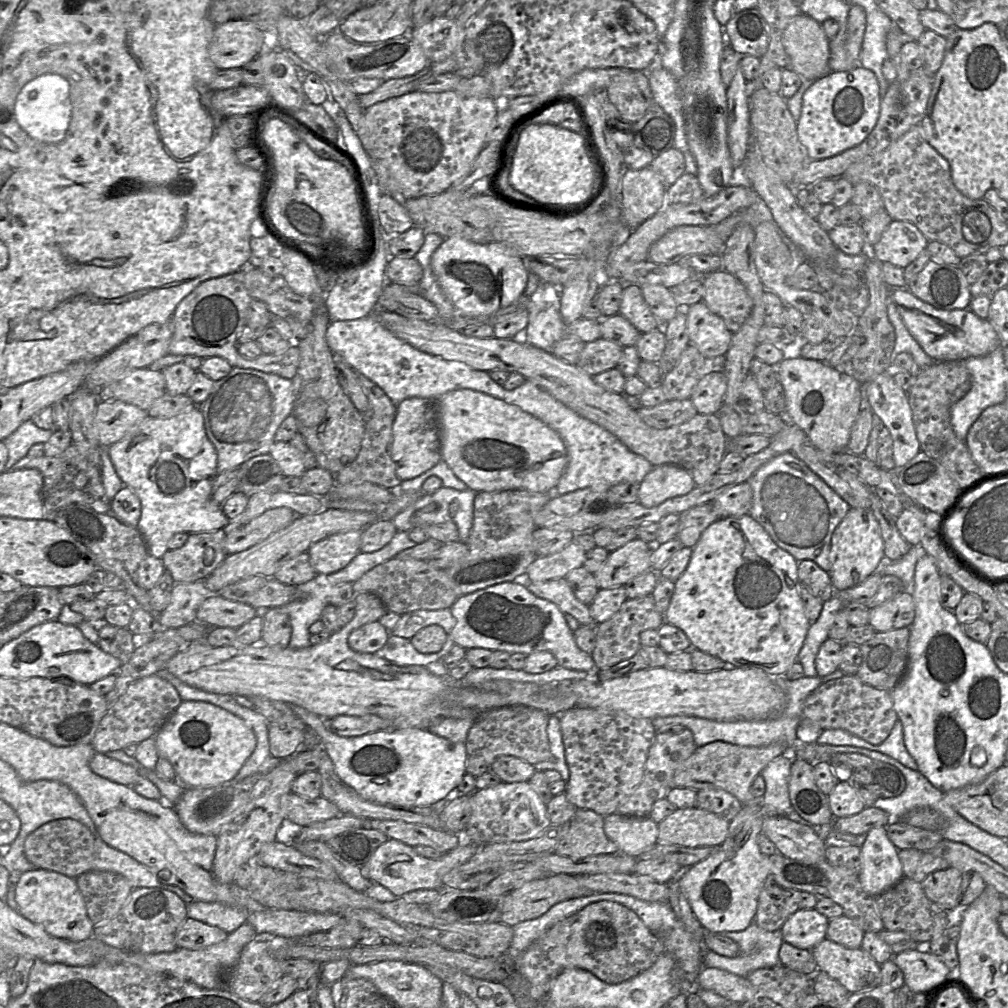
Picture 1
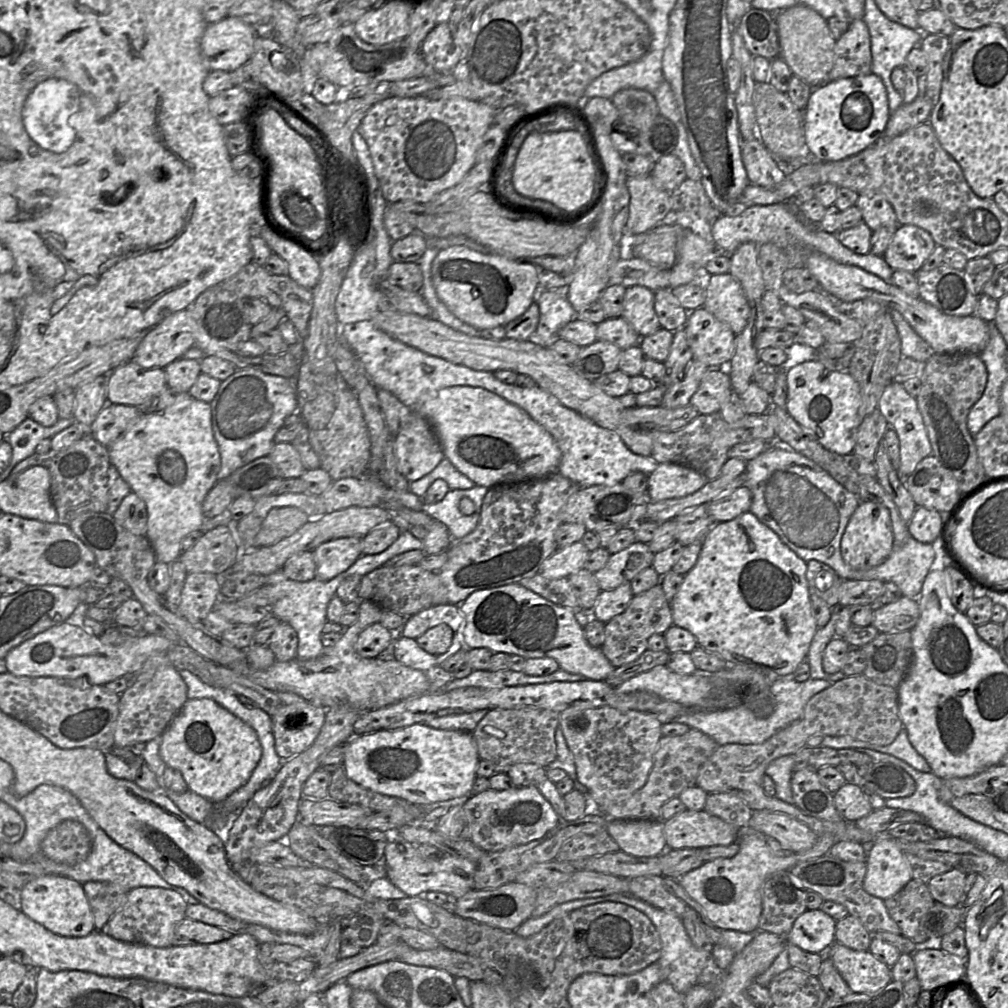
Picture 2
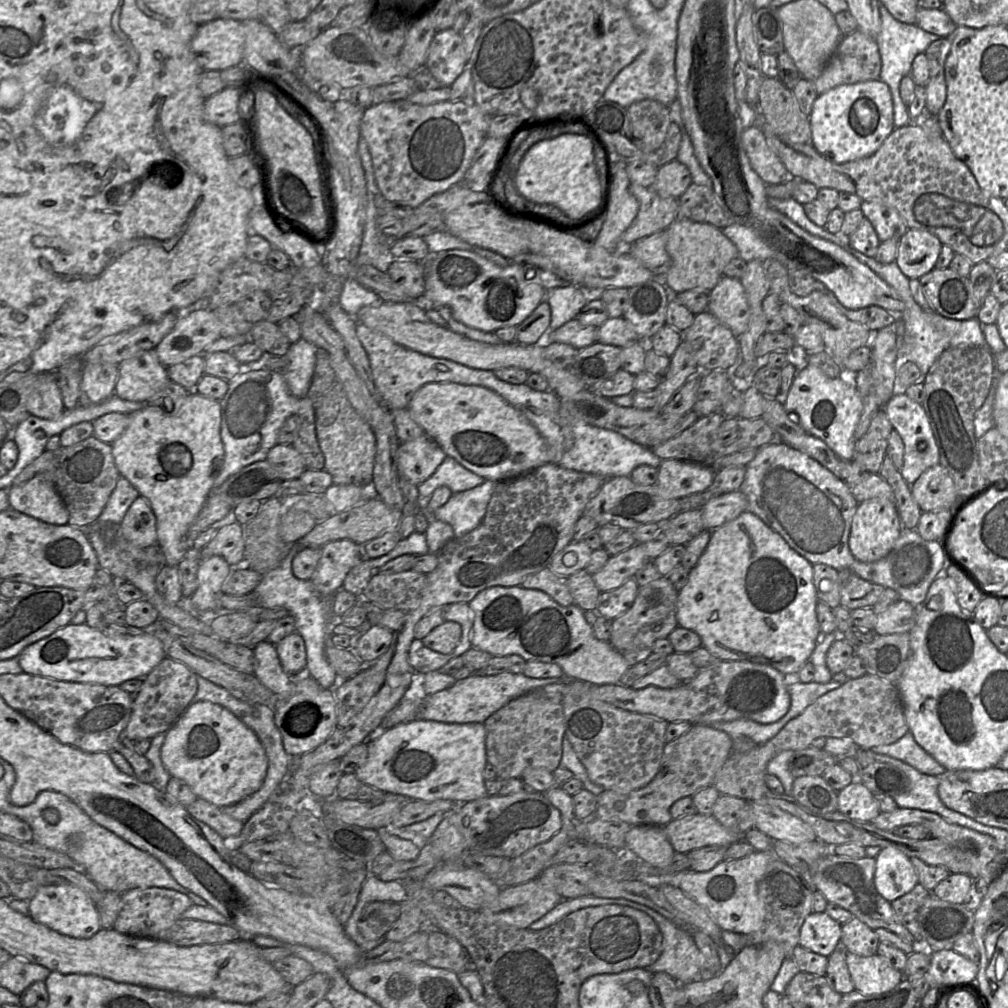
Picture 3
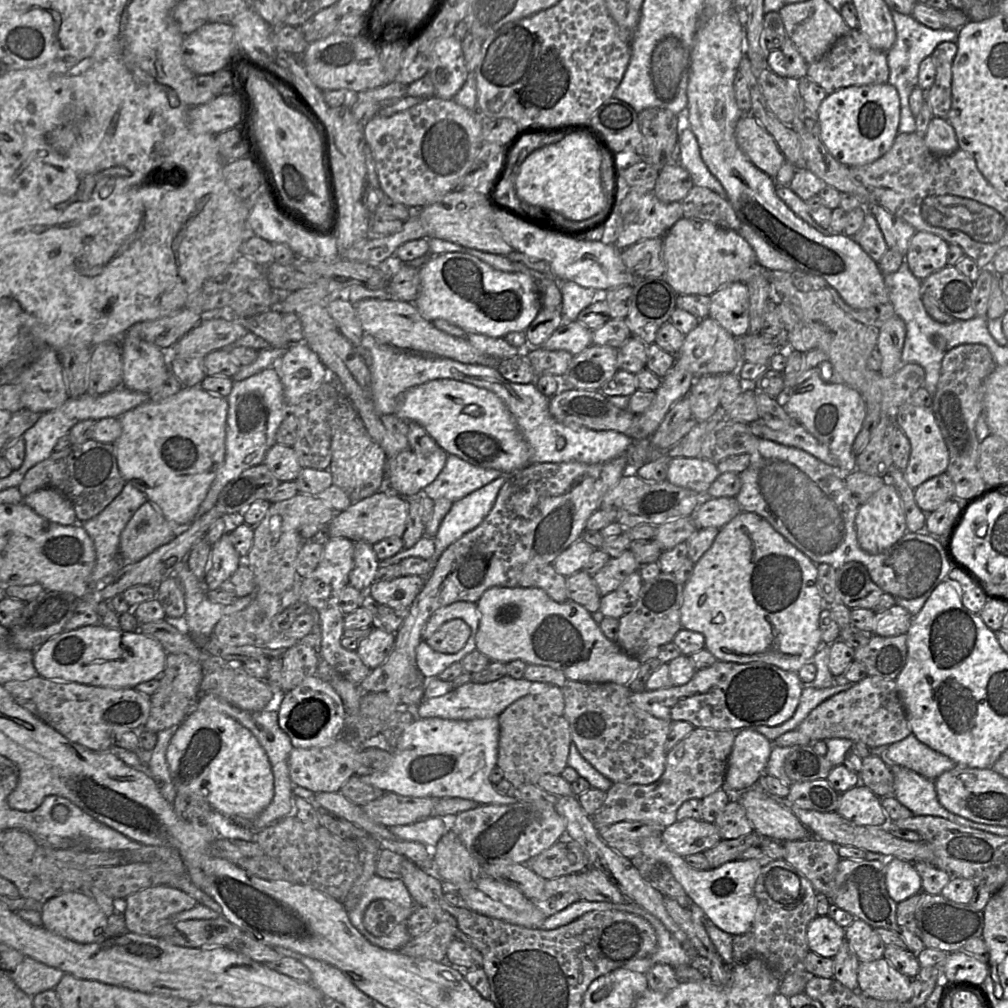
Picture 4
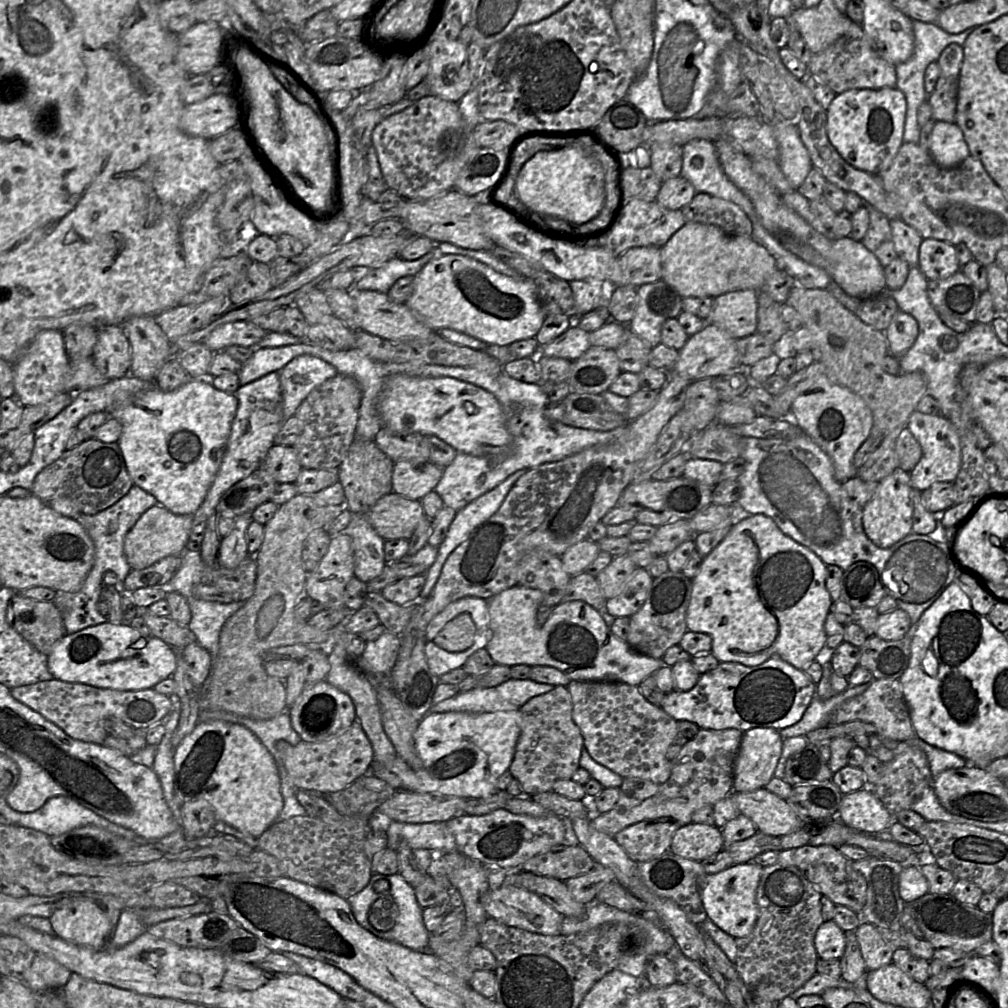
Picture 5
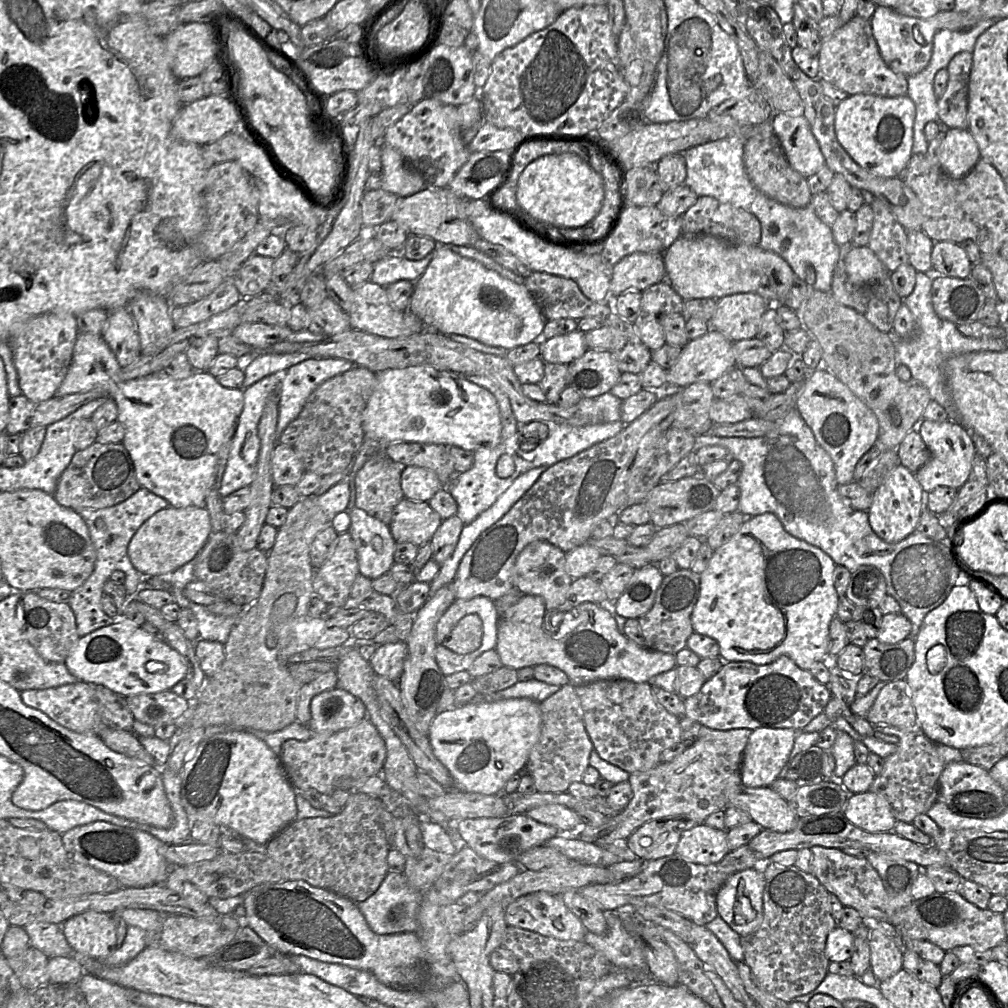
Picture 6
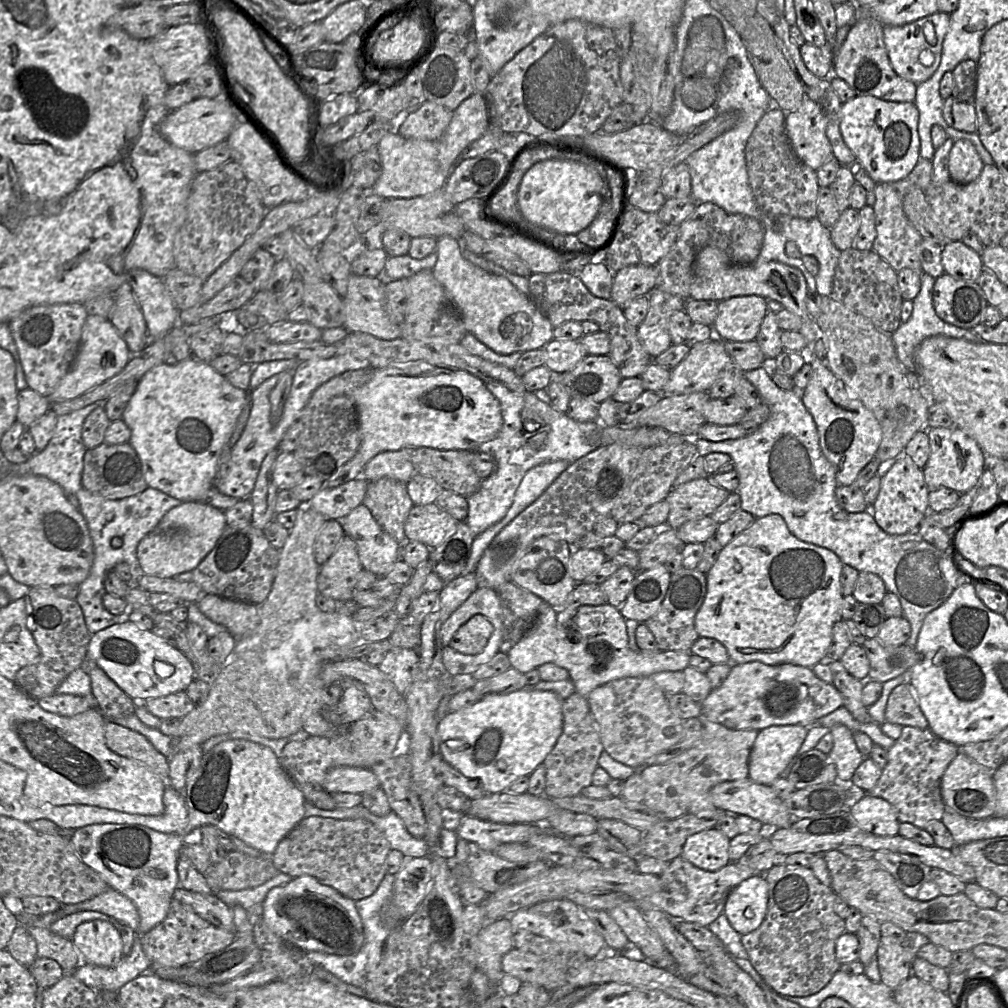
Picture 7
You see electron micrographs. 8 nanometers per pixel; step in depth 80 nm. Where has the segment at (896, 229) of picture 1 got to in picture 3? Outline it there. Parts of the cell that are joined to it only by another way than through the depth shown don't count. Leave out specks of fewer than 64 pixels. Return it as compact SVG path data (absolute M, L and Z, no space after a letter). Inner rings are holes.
M908 229L898 240L895 263L909 279L920 279L935 269L942 243L931 233Z

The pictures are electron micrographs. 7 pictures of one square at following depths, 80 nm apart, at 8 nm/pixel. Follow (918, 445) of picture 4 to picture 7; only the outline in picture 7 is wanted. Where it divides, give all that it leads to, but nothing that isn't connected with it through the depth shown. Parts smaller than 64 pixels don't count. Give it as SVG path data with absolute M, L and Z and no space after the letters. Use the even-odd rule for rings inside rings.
M932 427L927 429L930 443L930 456L923 468L924 479L929 490L947 487L959 494L966 493L976 486L990 458L979 444L959 427Z

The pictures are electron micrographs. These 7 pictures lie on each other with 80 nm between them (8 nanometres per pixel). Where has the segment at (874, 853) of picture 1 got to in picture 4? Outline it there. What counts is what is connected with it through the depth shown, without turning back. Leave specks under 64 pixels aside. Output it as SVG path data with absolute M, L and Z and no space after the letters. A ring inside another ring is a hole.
M888 858L886 887L891 898L899 903L922 892L921 877L913 863L899 858Z

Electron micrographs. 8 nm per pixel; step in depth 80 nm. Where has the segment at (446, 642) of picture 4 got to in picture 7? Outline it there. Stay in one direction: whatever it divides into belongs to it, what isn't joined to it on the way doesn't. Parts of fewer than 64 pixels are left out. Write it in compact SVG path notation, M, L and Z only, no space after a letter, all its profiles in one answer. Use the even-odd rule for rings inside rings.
M477 614L456 631L449 647L465 655L479 654L485 649L492 633L492 623L485 616Z

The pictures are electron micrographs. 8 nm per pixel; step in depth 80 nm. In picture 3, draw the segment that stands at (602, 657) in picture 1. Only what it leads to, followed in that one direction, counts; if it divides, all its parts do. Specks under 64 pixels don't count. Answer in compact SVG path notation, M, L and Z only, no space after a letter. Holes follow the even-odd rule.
M667 576L639 587L632 606L624 614L612 619L609 643L628 664L634 665L646 659L653 651L656 640L667 638L678 627L676 620L678 591Z

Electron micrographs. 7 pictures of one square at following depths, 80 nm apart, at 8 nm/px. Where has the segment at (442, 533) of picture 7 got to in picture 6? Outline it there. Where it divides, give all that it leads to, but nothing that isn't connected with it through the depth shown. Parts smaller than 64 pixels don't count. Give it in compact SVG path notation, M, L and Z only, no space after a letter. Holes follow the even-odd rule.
M404 498L394 509L390 532L398 542L411 542L417 546L430 543L443 519L428 502Z

